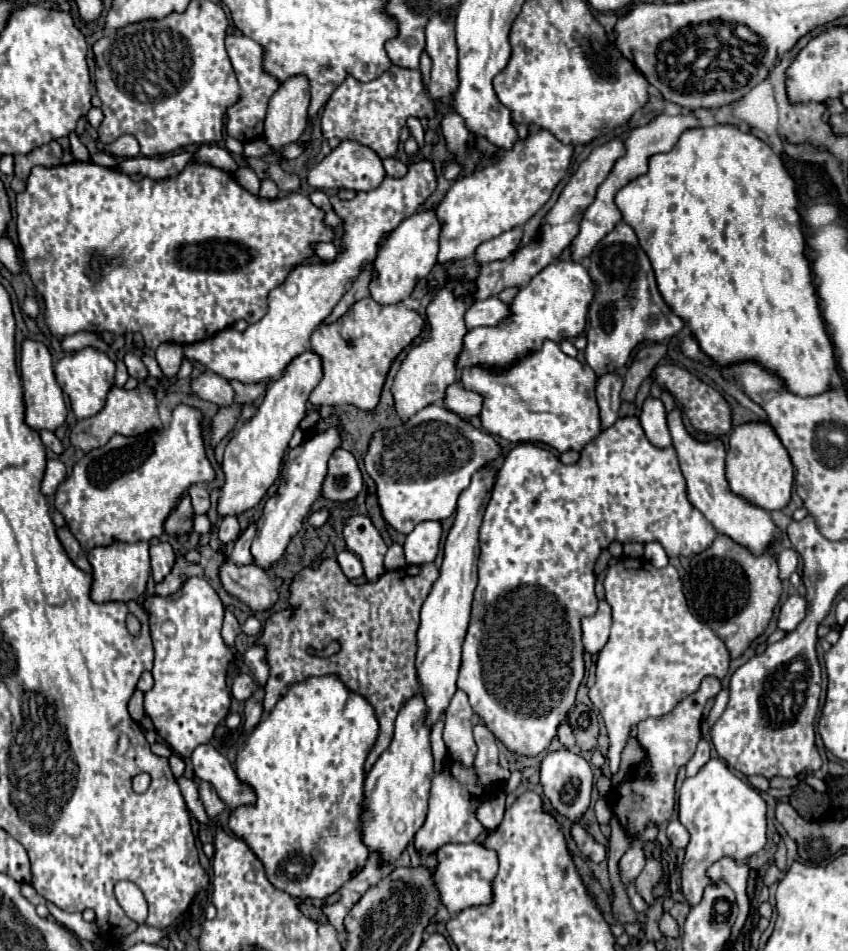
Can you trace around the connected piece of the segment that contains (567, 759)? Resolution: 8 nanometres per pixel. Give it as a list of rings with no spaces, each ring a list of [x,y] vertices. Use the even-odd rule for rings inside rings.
[[[560,749],[548,753],[540,763],[540,783],[544,787],[544,795],[550,799],[554,809],[572,821],[580,821],[590,805],[590,793],[592,793],[592,769],[590,765],[570,749]]]

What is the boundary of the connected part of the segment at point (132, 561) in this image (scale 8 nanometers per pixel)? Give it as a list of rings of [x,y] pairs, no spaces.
[[[114,543],[110,547],[96,547],[88,553],[88,561],[92,565],[92,587],[90,599],[94,603],[106,601],[132,601],[144,595],[146,581],[150,577],[150,557],[148,543]]]

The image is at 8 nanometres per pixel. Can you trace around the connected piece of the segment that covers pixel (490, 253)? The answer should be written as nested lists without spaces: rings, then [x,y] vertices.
[[[510,229],[486,243],[482,243],[476,253],[474,253],[474,261],[484,265],[484,263],[490,263],[490,261],[498,261],[498,259],[506,259],[508,255],[512,255],[520,243],[520,237],[522,237],[522,231],[518,229]]]

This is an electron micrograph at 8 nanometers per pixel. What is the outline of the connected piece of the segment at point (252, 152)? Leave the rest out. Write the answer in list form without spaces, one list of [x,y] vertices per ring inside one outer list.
[[[250,141],[244,145],[244,155],[246,157],[262,157],[262,155],[270,155],[270,147],[264,141]]]

